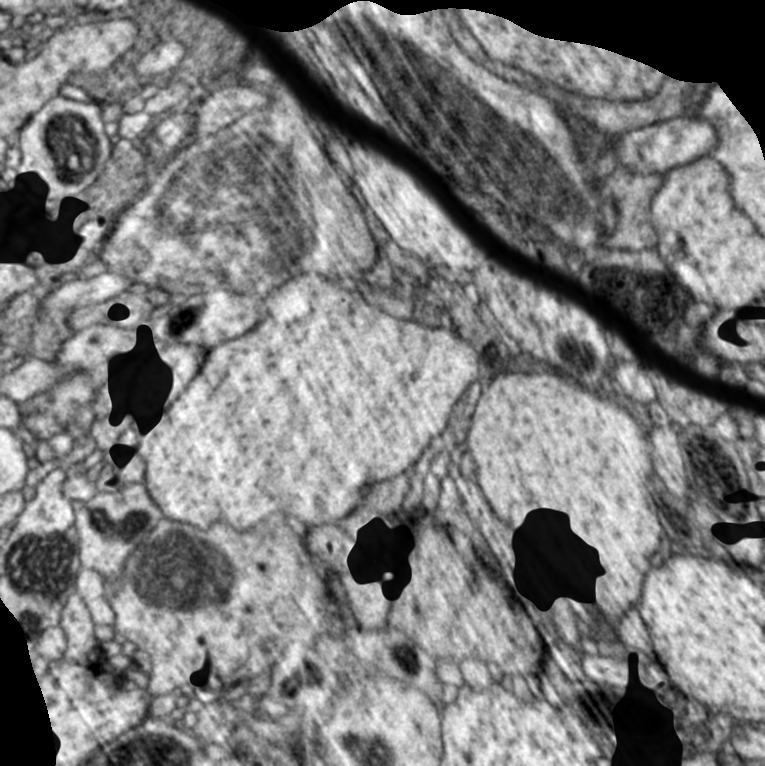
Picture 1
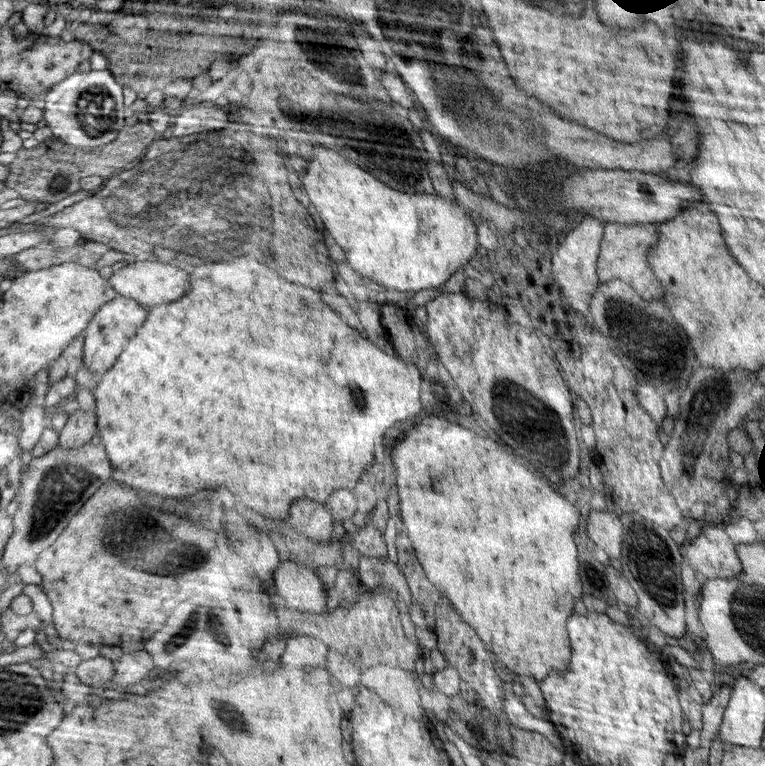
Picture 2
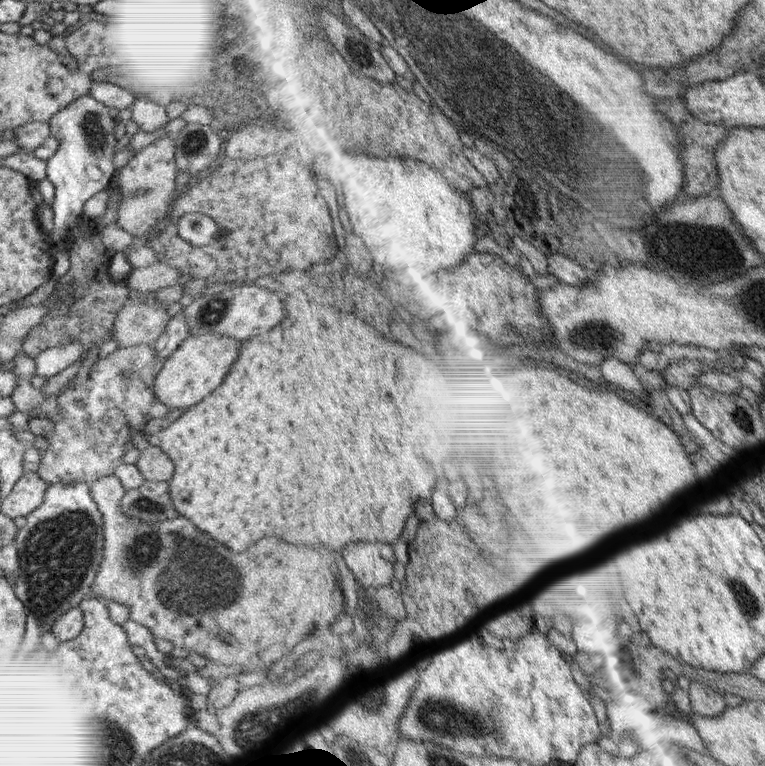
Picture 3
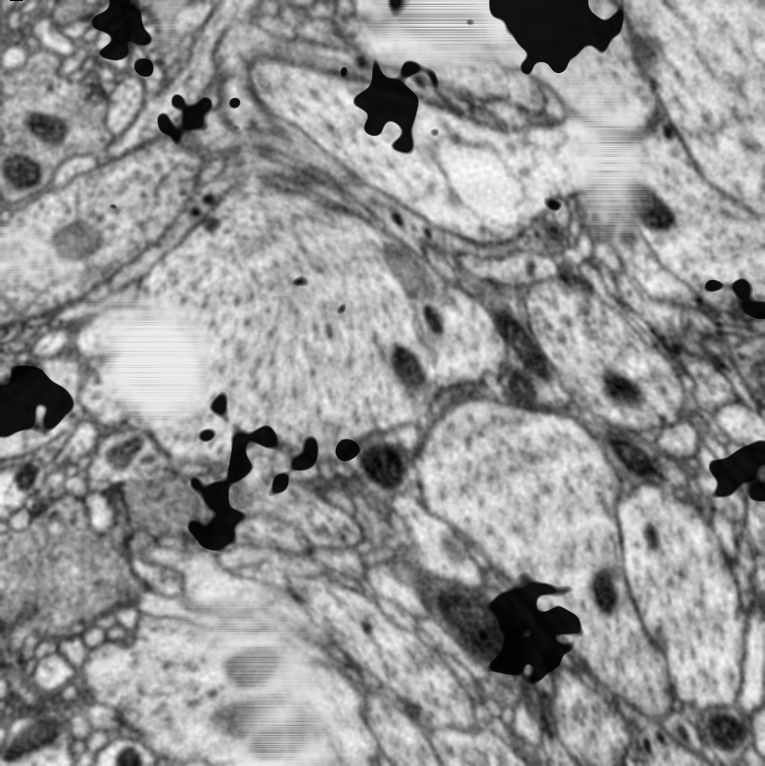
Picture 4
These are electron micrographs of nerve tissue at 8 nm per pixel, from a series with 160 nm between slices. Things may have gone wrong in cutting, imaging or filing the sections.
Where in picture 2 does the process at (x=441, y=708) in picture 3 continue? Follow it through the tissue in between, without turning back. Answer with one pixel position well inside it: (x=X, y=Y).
(x=406, y=757)

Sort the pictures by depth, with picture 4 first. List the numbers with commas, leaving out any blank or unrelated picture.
4, 2, 1, 3

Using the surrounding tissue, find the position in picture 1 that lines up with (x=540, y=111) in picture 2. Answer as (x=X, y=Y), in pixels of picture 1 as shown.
(x=520, y=102)

